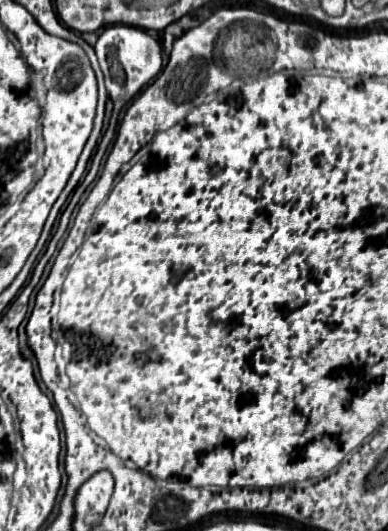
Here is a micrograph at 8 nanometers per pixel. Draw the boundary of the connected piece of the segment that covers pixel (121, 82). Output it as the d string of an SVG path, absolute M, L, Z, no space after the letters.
M109 26L99 36L99 40L95 44L95 52L97 52L97 58L99 58L99 66L105 74L107 92L113 100L113 111L109 126L97 146L97 152L106 153L109 145L116 137L121 110L135 98L135 94L147 82L151 82L159 74L159 70L161 70L161 48L141 28L135 28L135 26Z

